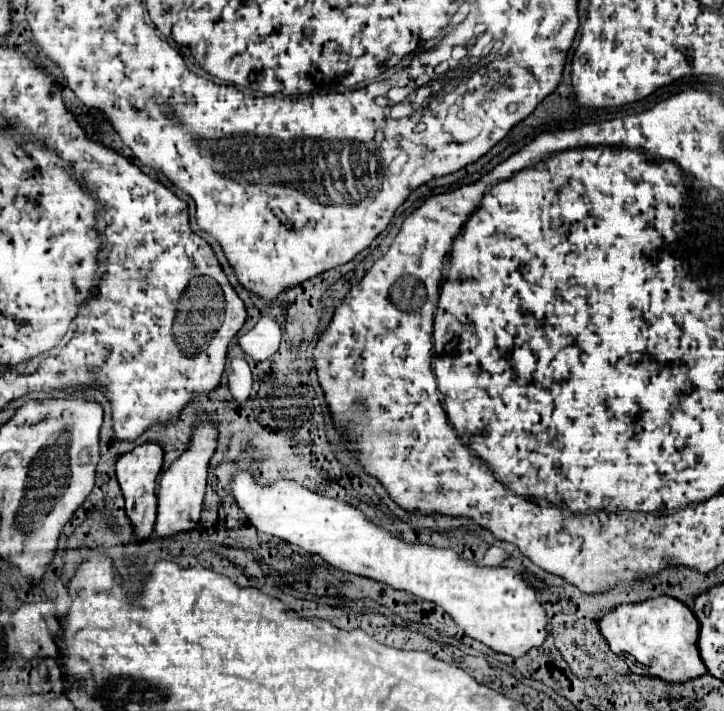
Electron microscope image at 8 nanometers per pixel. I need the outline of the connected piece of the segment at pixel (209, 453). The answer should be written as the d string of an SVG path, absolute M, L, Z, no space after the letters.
M203 419L197 423L193 431L193 441L189 449L171 465L171 469L163 471L157 493L159 507L157 507L157 523L155 523L155 535L159 539L197 529L199 515L203 509L203 497L205 497L207 463L215 453L215 445L217 445L217 427L211 421Z

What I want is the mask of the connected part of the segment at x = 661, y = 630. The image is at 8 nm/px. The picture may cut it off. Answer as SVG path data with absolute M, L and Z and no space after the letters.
M673 597L621 605L599 621L599 629L611 651L627 663L631 673L661 679L665 683L687 683L707 673L697 647L699 627L693 611Z

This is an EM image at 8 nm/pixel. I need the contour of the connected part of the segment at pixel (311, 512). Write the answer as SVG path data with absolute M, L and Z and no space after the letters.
M241 471L235 475L235 479L231 483L231 493L257 531L275 535L287 543L303 547L305 551L317 553L329 565L333 565L341 571L369 577L369 579L387 583L395 589L409 591L415 597L421 597L425 601L437 603L455 619L455 623L463 629L463 633L467 637L485 643L495 653L505 653L505 655L511 655L517 659L517 657L523 657L529 649L541 647L543 641L547 639L547 623L549 623L547 613L541 607L537 591L531 585L531 581L527 579L527 575L523 573L523 569L511 569L511 567L485 569L481 565L463 561L451 549L437 549L437 547L429 547L429 545L409 545L409 543L401 541L399 537L393 537L383 527L377 527L371 521L367 521L359 509L355 509L347 503L329 499L329 497L323 497L319 493L313 493L305 487L299 487L295 481L277 481L275 485L263 487L255 481L255 477L249 471Z

